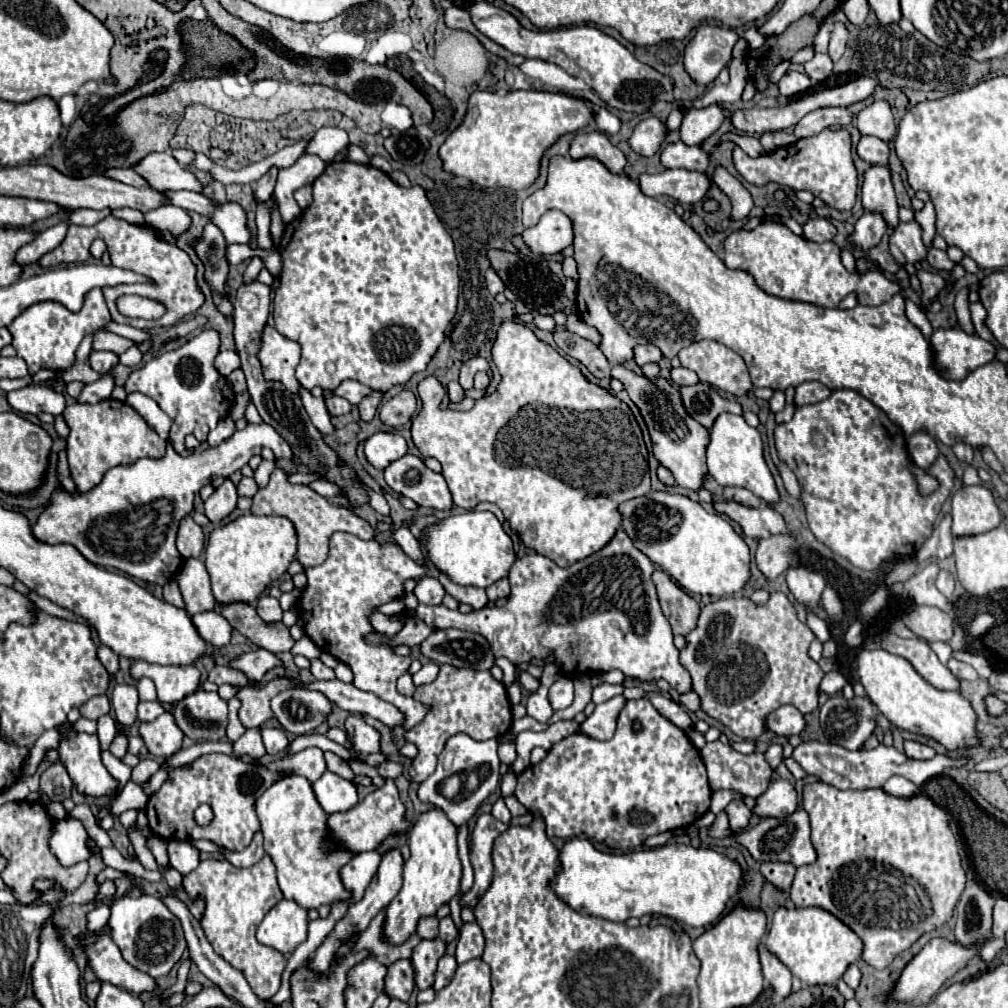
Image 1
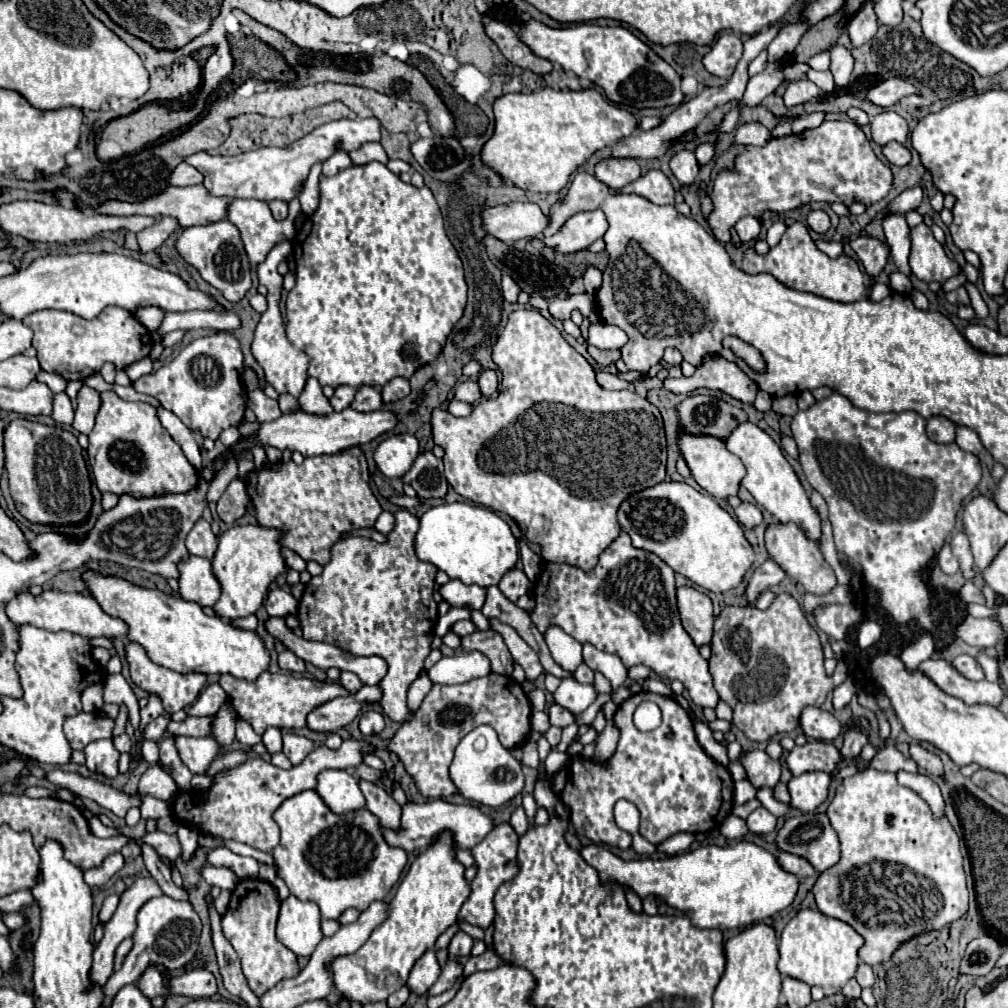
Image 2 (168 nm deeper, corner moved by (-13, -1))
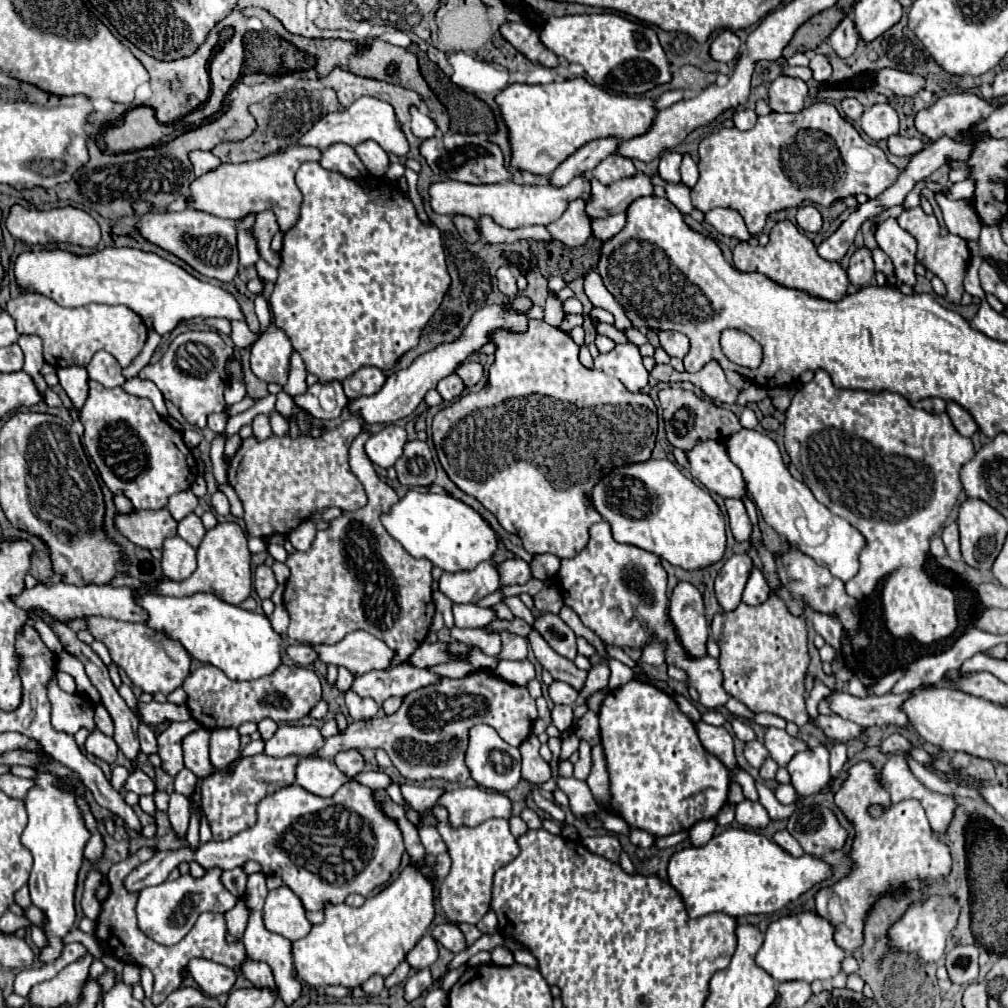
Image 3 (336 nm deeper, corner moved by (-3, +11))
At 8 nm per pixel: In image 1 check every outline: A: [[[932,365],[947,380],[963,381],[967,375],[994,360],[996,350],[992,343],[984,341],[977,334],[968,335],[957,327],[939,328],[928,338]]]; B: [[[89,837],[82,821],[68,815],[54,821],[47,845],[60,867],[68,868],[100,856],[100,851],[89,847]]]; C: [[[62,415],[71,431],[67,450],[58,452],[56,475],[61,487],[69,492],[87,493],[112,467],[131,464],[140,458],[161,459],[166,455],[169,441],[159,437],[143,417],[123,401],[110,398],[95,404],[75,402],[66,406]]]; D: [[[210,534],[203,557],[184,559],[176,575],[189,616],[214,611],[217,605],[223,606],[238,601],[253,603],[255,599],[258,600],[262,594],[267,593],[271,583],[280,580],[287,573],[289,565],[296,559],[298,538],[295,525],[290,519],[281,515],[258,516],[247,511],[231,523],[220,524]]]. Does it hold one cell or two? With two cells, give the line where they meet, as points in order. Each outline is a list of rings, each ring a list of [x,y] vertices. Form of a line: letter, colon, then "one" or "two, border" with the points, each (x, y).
A: one
B: one
C: two, border (67, 450), (68, 471), (76, 489)
D: two, border (203, 557), (204, 567), (209, 575), (211, 591), (218, 604)

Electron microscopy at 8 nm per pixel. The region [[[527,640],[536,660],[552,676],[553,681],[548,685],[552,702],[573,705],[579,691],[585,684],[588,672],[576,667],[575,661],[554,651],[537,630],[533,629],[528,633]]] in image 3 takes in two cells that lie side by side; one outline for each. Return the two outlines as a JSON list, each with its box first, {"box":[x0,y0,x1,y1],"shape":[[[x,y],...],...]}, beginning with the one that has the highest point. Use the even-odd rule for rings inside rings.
[{"box":[527,629,588,691],"shape":[[[533,629],[528,633],[527,640],[536,660],[547,672],[550,672],[552,679],[563,680],[563,683],[570,684],[571,687],[575,688],[575,691],[581,691],[588,672],[576,667],[575,661],[554,651],[537,630]]]},{"box":[548,679,579,705],"shape":[[[553,679],[548,685],[549,696],[554,704],[573,705],[579,691],[571,687],[568,683],[563,683],[563,680]]]}]

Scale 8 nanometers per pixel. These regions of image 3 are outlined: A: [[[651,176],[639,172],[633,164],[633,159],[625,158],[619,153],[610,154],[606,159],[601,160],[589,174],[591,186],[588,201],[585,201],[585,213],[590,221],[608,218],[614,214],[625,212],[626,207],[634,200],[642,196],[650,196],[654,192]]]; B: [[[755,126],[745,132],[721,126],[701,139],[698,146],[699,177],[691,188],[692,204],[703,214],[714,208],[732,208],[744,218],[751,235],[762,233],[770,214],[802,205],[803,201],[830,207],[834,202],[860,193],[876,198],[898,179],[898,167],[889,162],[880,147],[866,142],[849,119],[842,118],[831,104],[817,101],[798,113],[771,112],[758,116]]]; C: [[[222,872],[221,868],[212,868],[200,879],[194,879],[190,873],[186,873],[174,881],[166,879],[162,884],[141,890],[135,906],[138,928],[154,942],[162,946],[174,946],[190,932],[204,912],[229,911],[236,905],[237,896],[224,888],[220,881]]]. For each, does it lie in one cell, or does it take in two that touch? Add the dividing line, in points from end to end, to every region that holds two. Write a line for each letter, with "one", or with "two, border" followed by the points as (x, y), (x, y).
A: two, border (636, 170), (632, 175), (615, 179), (606, 184), (589, 176)
B: one
C: one

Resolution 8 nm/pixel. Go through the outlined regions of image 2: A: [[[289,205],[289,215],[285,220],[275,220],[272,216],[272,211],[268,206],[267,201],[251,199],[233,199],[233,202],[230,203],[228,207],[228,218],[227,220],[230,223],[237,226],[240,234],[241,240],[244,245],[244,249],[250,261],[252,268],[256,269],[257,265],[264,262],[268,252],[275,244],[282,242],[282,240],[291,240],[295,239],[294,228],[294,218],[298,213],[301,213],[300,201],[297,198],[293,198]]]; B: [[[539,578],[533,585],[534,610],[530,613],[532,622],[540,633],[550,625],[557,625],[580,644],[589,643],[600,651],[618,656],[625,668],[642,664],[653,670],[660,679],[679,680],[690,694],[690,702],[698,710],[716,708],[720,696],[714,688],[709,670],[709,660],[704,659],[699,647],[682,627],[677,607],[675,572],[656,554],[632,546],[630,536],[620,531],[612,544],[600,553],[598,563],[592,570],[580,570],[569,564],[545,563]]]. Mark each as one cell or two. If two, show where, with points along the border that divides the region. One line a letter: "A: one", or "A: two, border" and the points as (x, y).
A: one
B: one

